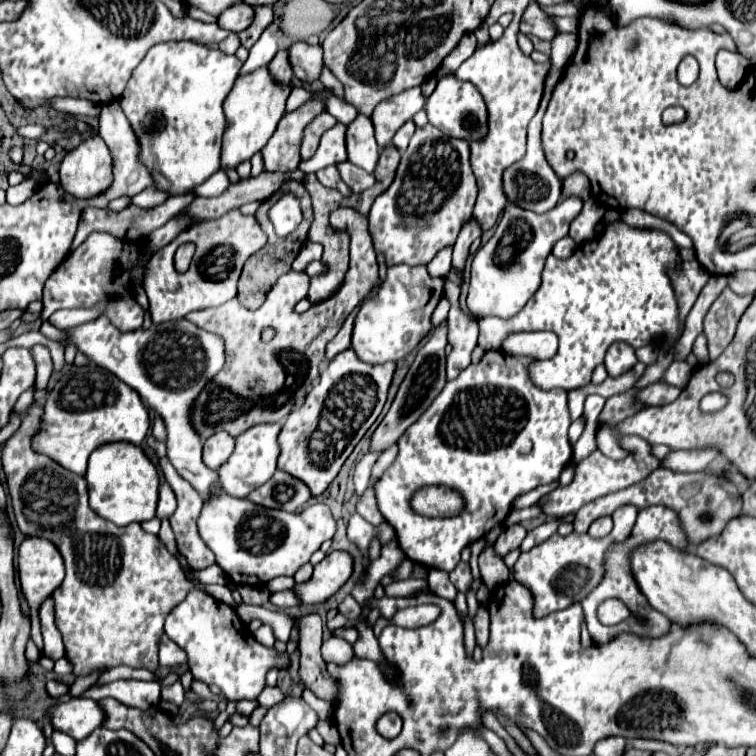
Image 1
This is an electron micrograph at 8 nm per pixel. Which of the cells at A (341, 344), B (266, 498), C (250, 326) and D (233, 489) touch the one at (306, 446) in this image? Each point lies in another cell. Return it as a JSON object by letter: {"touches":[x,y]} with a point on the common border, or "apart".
{"A":{"touches":[338,353]},"B":{"touches":[298,478]},"C":{"touches":[305,396]},"D":{"touches":[279,445]}}

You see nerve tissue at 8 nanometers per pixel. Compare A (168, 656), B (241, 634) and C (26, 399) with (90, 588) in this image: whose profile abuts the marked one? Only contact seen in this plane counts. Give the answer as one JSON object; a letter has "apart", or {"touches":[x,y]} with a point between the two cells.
{"A":{"touches":[158,648]},"B":{"touches":[183,600]},"C":{"touches":[27,407]}}

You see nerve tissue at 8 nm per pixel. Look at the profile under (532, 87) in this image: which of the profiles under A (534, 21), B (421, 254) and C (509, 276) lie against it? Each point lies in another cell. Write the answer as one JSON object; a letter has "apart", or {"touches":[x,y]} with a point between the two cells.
{"A":{"touches":[519,24]},"B":{"touches":[474,176]},"C":{"touches":[501,214]}}

